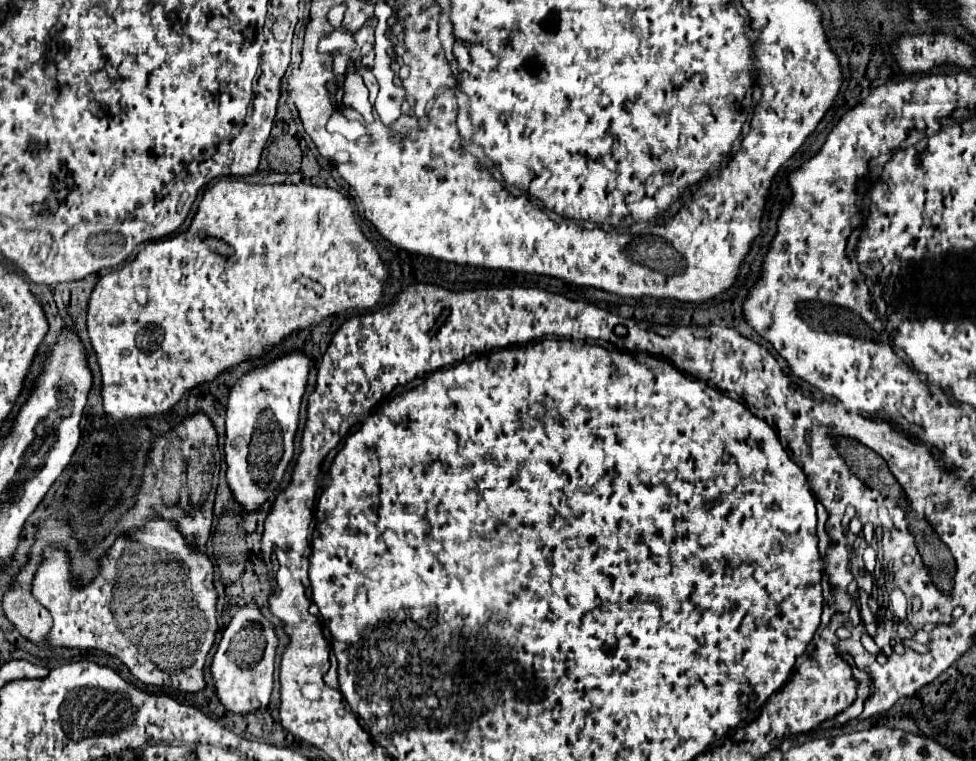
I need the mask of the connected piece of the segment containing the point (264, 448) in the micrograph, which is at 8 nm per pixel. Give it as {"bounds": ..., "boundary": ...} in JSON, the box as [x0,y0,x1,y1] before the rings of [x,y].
{"bounds":[225,352,309,514],"boundary":[[[289,352],[263,368],[255,368],[243,376],[229,394],[225,424],[225,462],[227,482],[233,498],[251,514],[261,510],[267,500],[273,500],[295,454],[295,432],[299,422],[301,398],[305,394],[309,360],[301,352]]]}

